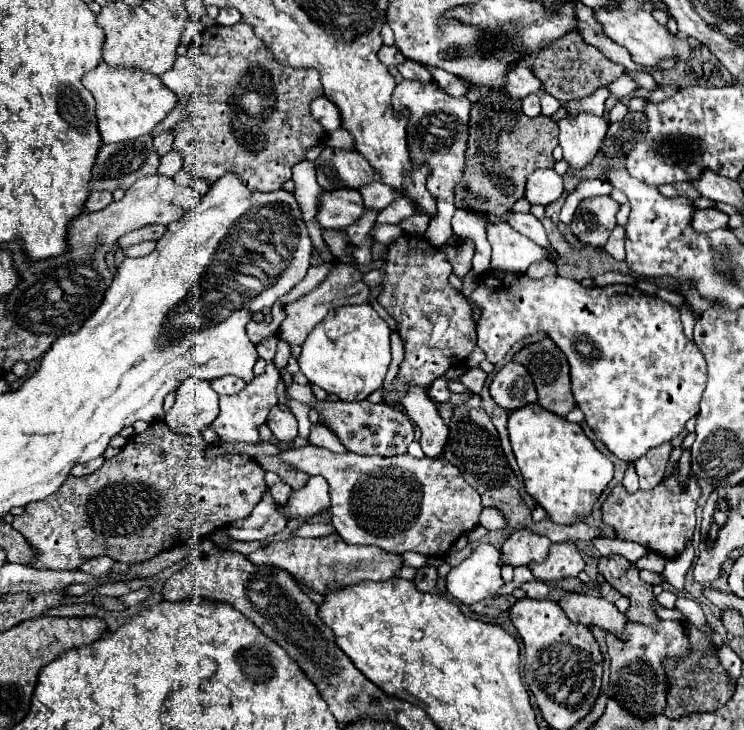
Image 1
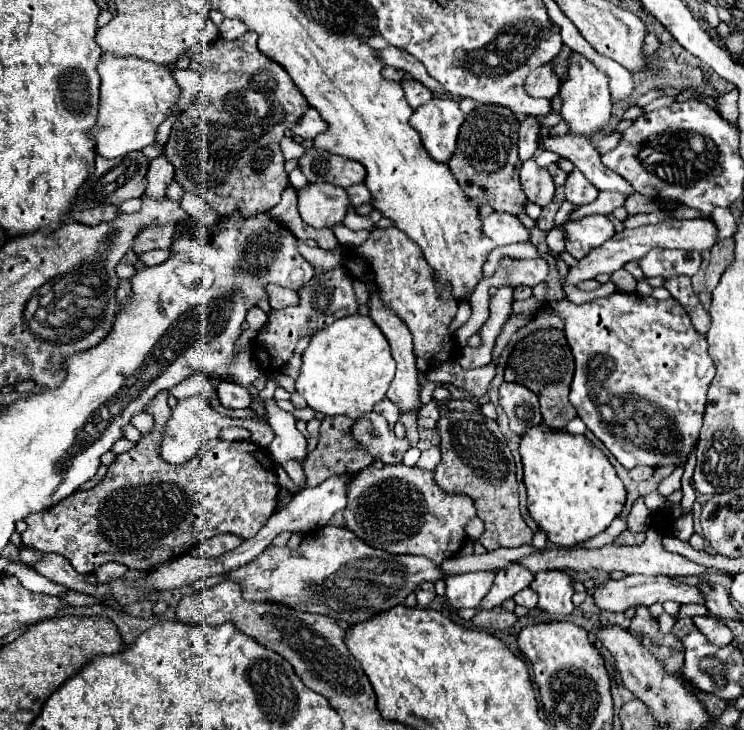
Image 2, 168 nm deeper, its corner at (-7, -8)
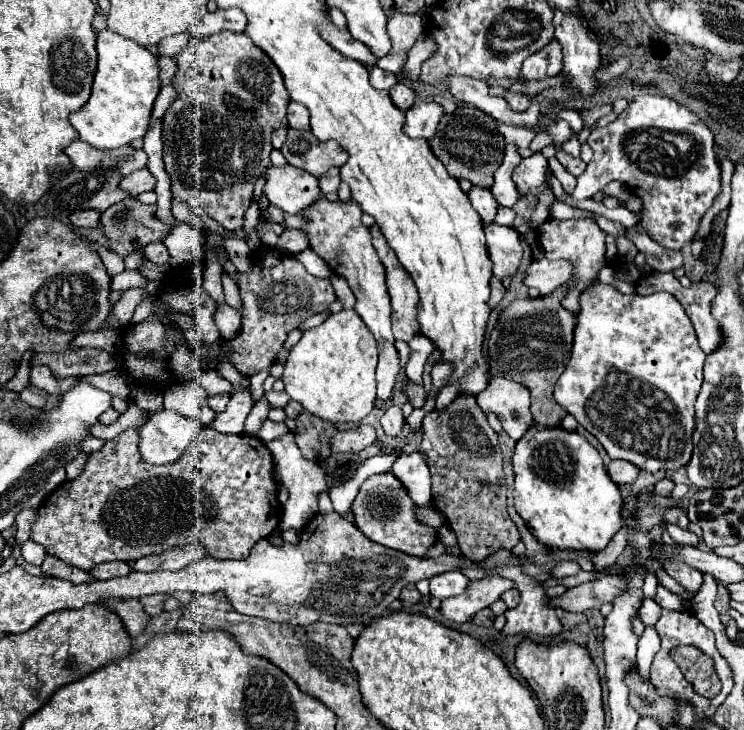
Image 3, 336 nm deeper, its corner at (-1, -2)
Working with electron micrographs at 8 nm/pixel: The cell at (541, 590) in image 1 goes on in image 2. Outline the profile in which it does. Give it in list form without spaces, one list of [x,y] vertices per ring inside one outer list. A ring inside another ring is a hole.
[[[524,588],[524,590],[520,590],[520,592],[514,596],[514,602],[516,602],[516,604],[522,604],[522,606],[526,606],[526,608],[530,610],[530,608],[534,608],[534,606],[538,604],[538,594],[534,594],[532,588]]]

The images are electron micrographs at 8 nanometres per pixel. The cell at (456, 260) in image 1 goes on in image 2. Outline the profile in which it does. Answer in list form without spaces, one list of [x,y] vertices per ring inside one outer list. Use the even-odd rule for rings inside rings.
[[[467,299],[462,300],[458,305],[458,312],[448,328],[450,334],[453,334],[459,327],[465,324],[471,317],[471,314],[472,310],[469,301]]]

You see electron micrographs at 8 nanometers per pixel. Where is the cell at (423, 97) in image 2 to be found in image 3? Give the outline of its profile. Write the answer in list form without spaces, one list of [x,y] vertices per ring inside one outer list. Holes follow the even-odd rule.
[[[396,84],[396,86],[392,86],[392,90],[390,90],[390,100],[392,100],[392,104],[394,104],[398,110],[402,110],[402,112],[406,112],[406,110],[414,104],[414,98],[416,98],[414,90],[410,90],[406,84]]]

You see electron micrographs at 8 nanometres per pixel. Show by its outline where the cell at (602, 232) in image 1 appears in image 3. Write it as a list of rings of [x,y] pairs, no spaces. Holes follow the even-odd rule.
[[[550,218],[548,222],[544,222],[540,226],[538,240],[540,240],[542,250],[546,252],[546,258],[550,258],[550,260],[570,260],[572,266],[574,266],[572,278],[562,284],[566,288],[566,296],[560,300],[560,304],[572,314],[580,312],[578,298],[580,298],[582,290],[588,288],[596,280],[598,270],[602,266],[606,266],[604,238],[606,238],[606,232],[602,232],[592,218],[578,218],[578,220],[552,220]]]

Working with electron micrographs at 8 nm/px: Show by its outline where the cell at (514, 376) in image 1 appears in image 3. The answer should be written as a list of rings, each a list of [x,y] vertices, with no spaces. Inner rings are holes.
[[[492,378],[488,388],[476,400],[484,412],[494,412],[498,416],[506,434],[514,440],[524,436],[524,432],[534,424],[528,388],[518,382]]]

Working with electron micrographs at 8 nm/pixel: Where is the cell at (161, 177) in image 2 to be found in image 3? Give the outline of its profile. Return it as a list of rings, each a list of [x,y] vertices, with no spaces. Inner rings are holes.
[[[148,168],[146,170],[138,170],[136,174],[130,174],[130,176],[120,180],[120,188],[124,192],[128,192],[130,196],[138,196],[138,194],[142,194],[146,190],[154,190],[154,184],[156,184],[156,180],[148,172]]]

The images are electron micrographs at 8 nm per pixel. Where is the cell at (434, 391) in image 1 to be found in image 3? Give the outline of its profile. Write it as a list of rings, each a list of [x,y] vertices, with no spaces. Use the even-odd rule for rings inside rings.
[[[390,406],[386,410],[386,414],[382,416],[380,420],[386,436],[392,436],[392,438],[398,438],[402,434],[402,428],[404,428],[404,416],[402,416],[402,410],[398,406]]]

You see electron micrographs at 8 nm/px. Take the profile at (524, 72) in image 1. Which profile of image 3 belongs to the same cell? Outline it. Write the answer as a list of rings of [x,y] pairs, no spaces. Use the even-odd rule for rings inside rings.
[[[552,40],[536,54],[528,56],[522,66],[522,78],[526,80],[544,80],[562,72],[562,46]]]

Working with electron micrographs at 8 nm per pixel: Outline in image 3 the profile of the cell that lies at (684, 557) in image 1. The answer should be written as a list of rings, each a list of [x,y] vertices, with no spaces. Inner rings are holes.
[[[644,598],[638,611],[645,627],[655,625],[660,617],[662,608],[654,600]]]

